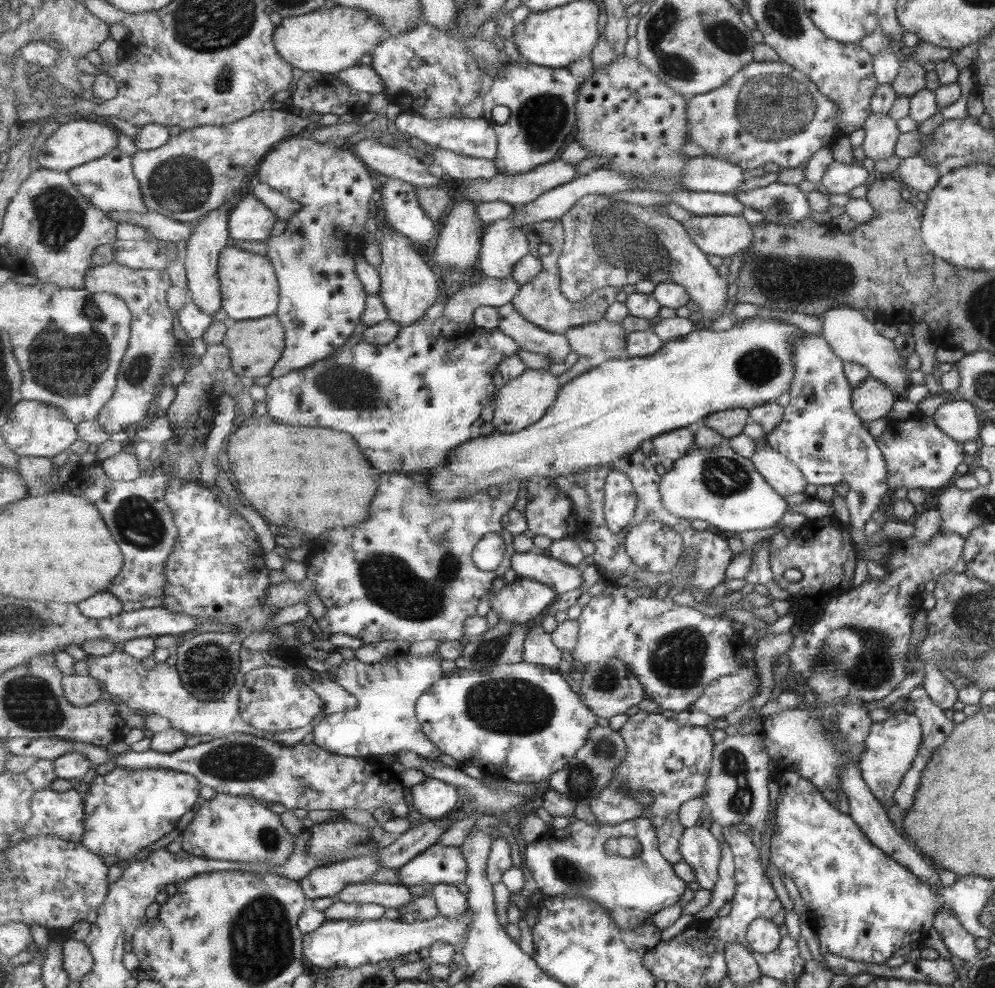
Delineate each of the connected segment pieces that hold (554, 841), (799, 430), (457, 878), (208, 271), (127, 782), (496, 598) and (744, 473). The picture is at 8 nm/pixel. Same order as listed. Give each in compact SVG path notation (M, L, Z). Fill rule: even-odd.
M647 817L631 819L616 825L600 824L598 826L585 820L578 820L564 829L552 828L538 841L526 845L524 855L526 856L526 866L532 871L533 878L544 896L563 897L565 895L571 898L583 897L583 899L595 901L595 903L601 904L603 909L609 911L611 918L615 919L617 925L625 931L635 931L647 919L652 920L655 914L679 904L685 888L688 887L688 883L679 878L675 872L674 865L662 855L658 832L653 821ZM622 836L639 839L643 847L643 854L639 857L629 858L608 853L607 841Z
M803 333L793 337L788 342L790 361L793 366L793 374L788 393L789 404L784 408L782 421L775 430L765 437L771 449L780 453L789 460L808 484L817 486L833 486L838 483L846 483L849 486L848 495L843 498L845 508L849 511L850 518L846 521L853 530L864 533L866 520L869 514L881 504L881 498L887 490L887 466L883 459L881 448L875 446L875 440L867 434L867 430L861 426L861 420L853 414L853 404L849 404L852 398L846 376L843 376L842 360L831 350L828 342L820 334Z
M433 845L397 870L401 884L461 884L466 881L468 864L461 846Z
M226 205L209 213L193 226L193 235L187 242L186 269L190 300L209 316L215 316L223 306L219 259L222 250L230 246L230 212Z
M116 766L106 775L97 775L84 796L88 816L82 843L95 854L118 856L128 863L137 850L151 846L176 830L179 820L201 801L202 784L192 774L163 768L132 770Z
M516 577L498 593L490 596L491 609L499 619L534 623L555 602L558 591L532 578Z
M725 438L720 446L701 449L694 447L686 456L674 462L674 467L662 477L660 492L664 506L675 516L689 520L704 520L711 529L724 535L737 536L742 532L771 529L773 522L781 518L785 501L777 491L774 491L766 478L757 471L751 459L735 453L731 440Z

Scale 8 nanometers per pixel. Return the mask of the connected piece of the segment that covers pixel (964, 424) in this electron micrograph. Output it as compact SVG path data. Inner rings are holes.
M955 398L945 400L936 408L932 419L939 431L947 434L954 441L977 442L979 420L977 420L977 412L970 402Z

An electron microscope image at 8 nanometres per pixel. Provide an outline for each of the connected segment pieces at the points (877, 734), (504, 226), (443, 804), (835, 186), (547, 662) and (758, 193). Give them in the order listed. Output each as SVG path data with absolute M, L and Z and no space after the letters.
M897 711L883 721L870 724L864 740L864 751L858 754L858 769L861 778L869 787L875 800L886 809L895 804L894 793L900 787L902 778L912 768L912 762L922 742L921 723L917 716Z
M514 215L487 226L482 238L480 268L483 274L493 278L512 276L516 264L529 255L530 238L517 226Z
M427 777L425 782L411 787L413 806L428 819L443 818L457 806L459 792L455 785Z
M831 161L825 169L819 184L823 184L831 194L846 194L855 186L864 184L868 172L860 163L849 164Z
M537 623L528 633L524 660L556 669L563 660L563 651L553 642L552 633L545 632L543 626Z
M772 182L769 186L739 193L736 197L747 207L759 210L765 215L766 222L775 224L775 226L793 226L802 221L804 216L810 214L811 210L808 207L806 194L801 191L797 185L788 185Z

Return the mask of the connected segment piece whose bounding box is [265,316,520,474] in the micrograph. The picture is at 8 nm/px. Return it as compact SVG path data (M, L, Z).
M443 316L436 319L423 317L411 326L402 327L399 334L393 342L386 345L377 346L365 342L360 336L352 336L343 346L340 346L330 357L320 361L315 361L311 366L294 370L281 378L272 379L265 387L267 415L271 418L277 418L277 422L291 424L291 426L325 426L325 428L335 428L353 434L353 438L359 442L359 447L363 450L363 455L369 458L369 463L373 464L377 470L385 473L415 473L423 470L433 470L447 466L449 454L457 450L459 446L467 444L472 440L471 426L481 419L481 412L487 406L495 405L495 372L499 370L499 365L506 358L519 354L519 343L511 338L511 335L505 334L499 327L495 330L487 330L480 327L474 320L469 323L458 323L453 319Z

